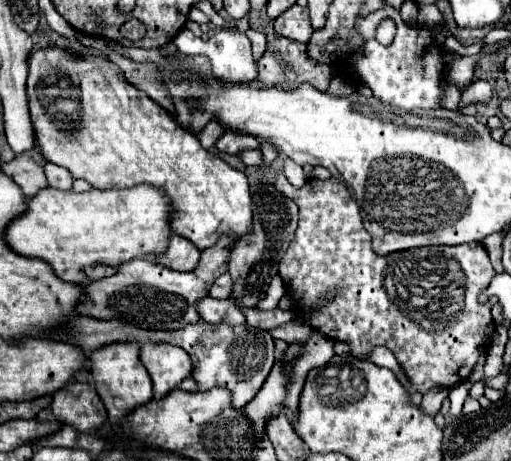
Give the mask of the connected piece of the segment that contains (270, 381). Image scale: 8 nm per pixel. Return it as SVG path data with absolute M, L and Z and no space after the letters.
M276 362L270 376L264 382L264 386L260 388L260 392L244 408L256 428L258 438L264 436L266 418L270 418L272 414L278 414L282 410L282 402L284 402L284 394L286 394L286 378L280 368L282 368L282 364Z

